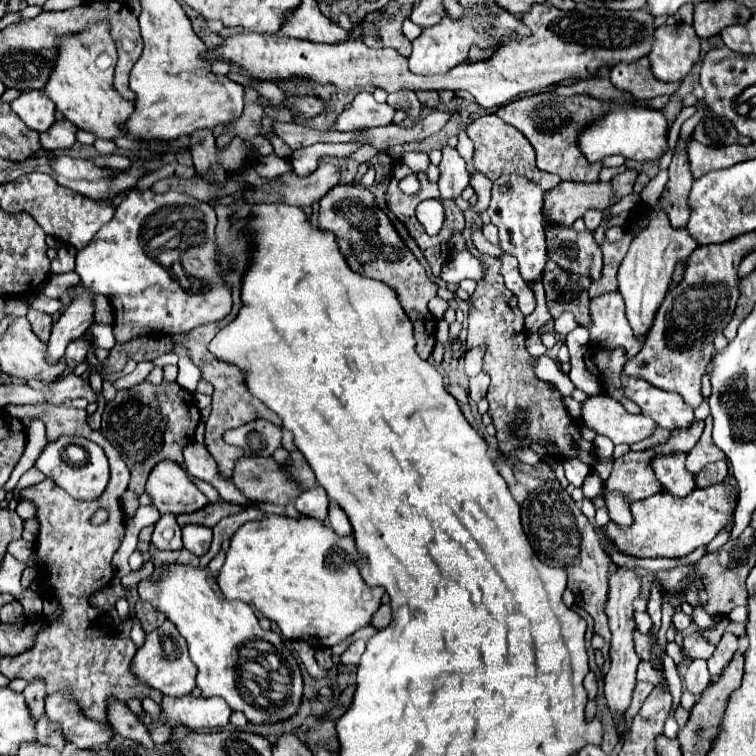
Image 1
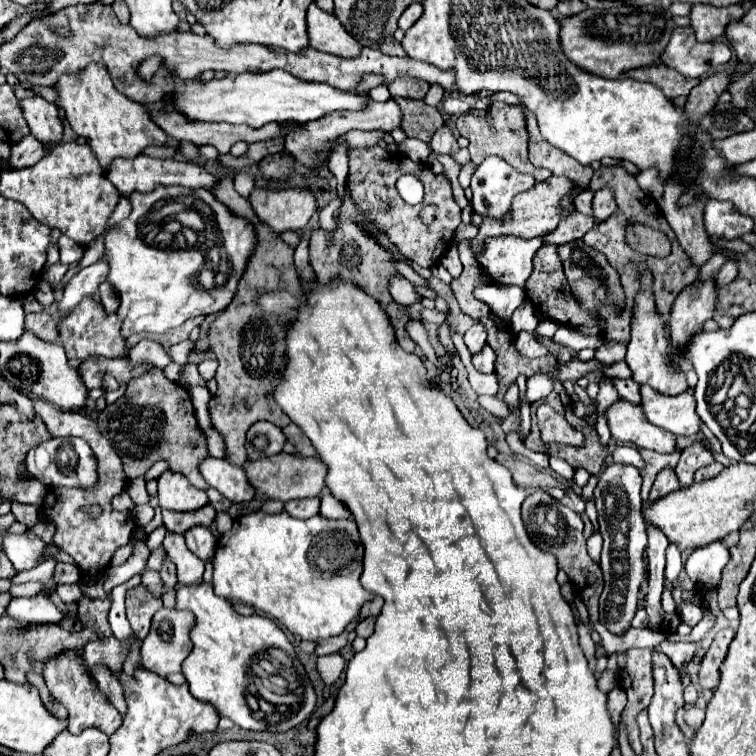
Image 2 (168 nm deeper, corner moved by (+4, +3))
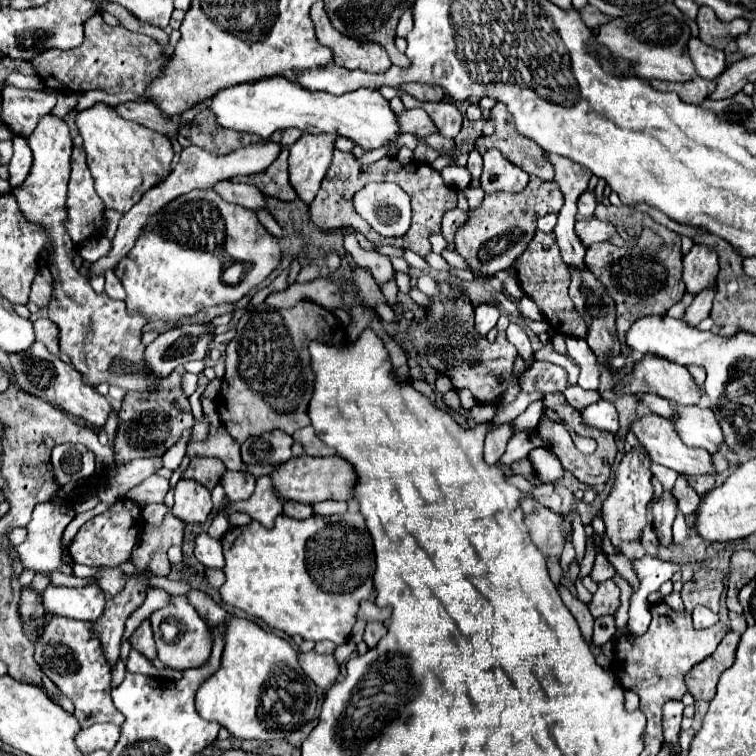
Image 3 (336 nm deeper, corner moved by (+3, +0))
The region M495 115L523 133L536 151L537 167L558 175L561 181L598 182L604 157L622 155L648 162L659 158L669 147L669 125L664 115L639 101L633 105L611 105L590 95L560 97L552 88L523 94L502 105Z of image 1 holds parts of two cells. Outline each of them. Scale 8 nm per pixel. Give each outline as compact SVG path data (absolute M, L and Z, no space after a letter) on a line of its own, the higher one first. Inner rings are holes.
M555 90L523 94L515 101L502 105L495 113L499 119L516 127L530 140L530 145L536 151L537 167L545 173L556 174L561 181L598 182L602 161L590 163L580 151L578 138L586 127L597 124L612 105L590 95L570 95L560 97Z
M643 102L633 105L612 105L597 124L586 127L578 138L578 146L590 163L609 155L622 155L625 159L645 162L659 158L668 149L667 120L660 110L651 109Z

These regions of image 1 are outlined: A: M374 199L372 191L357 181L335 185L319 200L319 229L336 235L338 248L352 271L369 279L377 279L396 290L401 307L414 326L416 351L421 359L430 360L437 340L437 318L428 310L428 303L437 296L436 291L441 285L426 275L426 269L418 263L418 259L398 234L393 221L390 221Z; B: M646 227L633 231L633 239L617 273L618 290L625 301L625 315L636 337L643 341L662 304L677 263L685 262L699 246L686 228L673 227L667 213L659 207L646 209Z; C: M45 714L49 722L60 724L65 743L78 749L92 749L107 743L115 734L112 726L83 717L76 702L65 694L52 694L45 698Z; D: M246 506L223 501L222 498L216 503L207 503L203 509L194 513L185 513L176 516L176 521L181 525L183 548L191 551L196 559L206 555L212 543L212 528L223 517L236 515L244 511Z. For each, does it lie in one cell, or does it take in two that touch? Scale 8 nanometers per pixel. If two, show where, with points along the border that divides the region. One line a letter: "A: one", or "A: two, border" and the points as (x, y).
A: one
B: one
C: one
D: two, border (181, 526), (196, 523), (204, 524), (211, 528)

